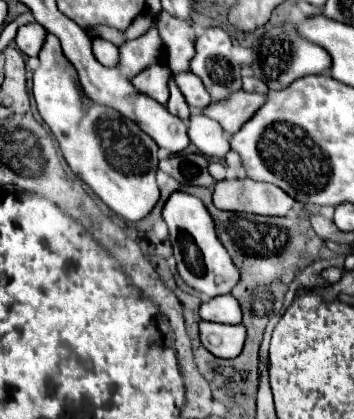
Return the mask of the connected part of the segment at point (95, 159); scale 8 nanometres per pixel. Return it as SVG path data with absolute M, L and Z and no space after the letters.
M46 34L38 58L40 66L34 70L32 94L42 120L50 126L50 132L60 144L64 160L116 216L128 222L142 220L160 198L154 178L158 170L156 142L134 122L112 112L112 108L92 104L84 96L78 74L62 54L60 40L54 34Z

